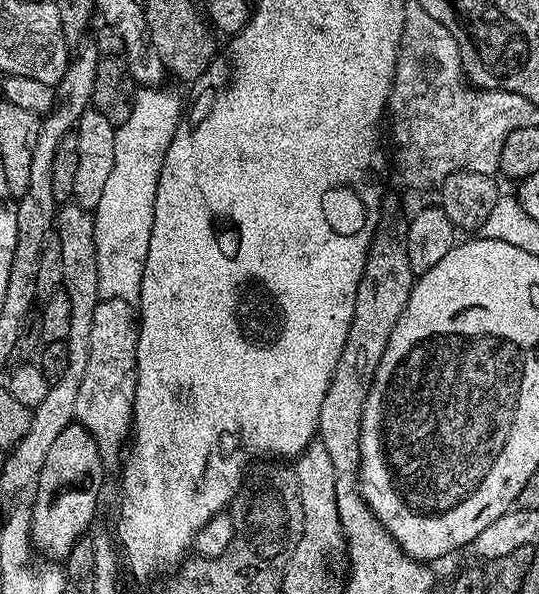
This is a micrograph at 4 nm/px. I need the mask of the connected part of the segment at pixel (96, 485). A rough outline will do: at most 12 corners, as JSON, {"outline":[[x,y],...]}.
{"outline":[[96,438],[52,441],[28,512],[35,549],[66,558],[102,492]]}

